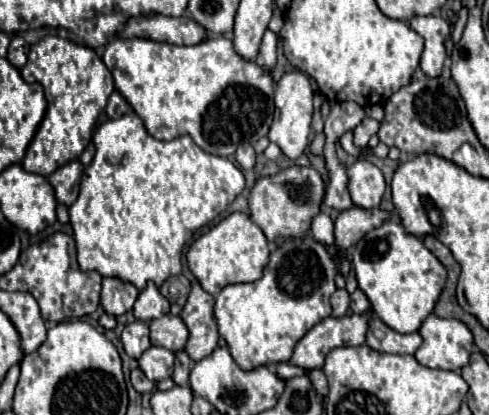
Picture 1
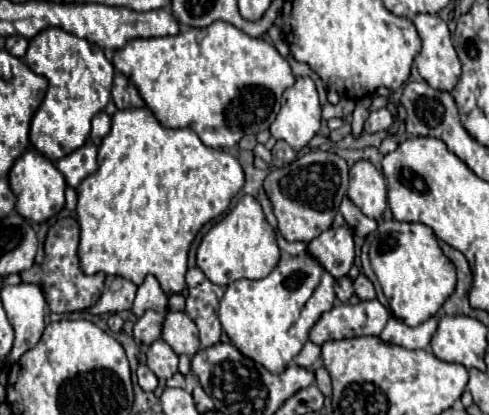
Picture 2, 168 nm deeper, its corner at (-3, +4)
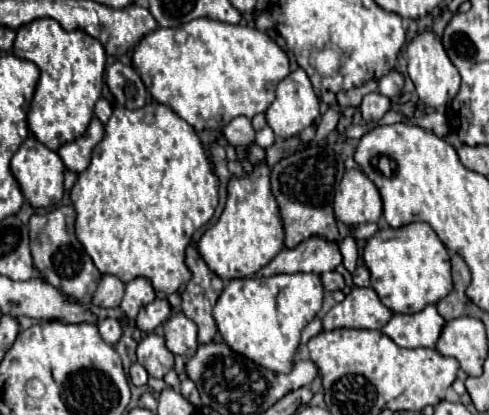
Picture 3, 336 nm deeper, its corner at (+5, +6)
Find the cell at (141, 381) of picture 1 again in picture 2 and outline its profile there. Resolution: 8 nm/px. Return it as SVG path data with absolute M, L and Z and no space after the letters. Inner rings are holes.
M140 364L140 366L138 366L136 376L138 376L138 384L140 384L140 388L146 390L146 392L152 392L152 390L158 386L158 378L154 376L154 372L152 372L146 364Z

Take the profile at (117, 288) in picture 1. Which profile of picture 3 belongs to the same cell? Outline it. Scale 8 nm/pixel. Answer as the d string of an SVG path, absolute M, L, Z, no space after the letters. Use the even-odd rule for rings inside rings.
M104 274L98 290L94 292L92 304L100 308L118 308L124 296L124 282L112 274Z

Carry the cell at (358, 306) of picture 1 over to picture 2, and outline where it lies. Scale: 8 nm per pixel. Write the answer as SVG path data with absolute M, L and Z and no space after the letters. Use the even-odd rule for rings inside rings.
M360 274L358 278L354 278L354 290L356 290L356 294L358 294L360 300L372 300L372 298L376 298L374 286L372 286L372 282L364 274Z

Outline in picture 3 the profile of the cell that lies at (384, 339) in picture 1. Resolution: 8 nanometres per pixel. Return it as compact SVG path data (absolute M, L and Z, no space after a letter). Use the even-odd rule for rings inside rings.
M426 306L422 312L416 314L394 314L382 328L382 332L402 348L434 348L436 338L440 336L440 326L444 326L444 318L436 312L436 306Z

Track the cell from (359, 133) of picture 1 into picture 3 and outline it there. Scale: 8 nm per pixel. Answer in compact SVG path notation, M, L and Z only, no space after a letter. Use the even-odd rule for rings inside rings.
M378 92L366 94L366 96L362 98L360 112L362 112L362 118L364 118L366 122L380 120L388 110L390 110L390 100L388 100L386 96L380 96Z

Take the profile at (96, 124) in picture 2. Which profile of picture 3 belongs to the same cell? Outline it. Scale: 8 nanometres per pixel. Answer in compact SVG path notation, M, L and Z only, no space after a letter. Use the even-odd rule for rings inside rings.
M100 98L100 100L96 102L96 106L94 106L94 116L96 116L102 124L106 124L108 118L110 118L110 114L112 114L112 106L110 106L110 102L104 100L104 98Z

